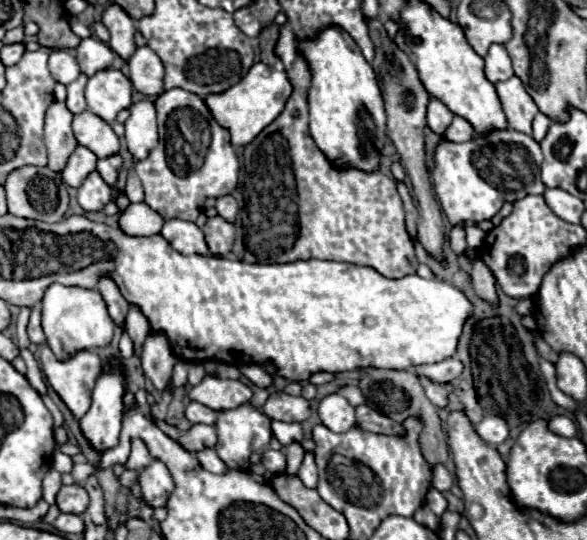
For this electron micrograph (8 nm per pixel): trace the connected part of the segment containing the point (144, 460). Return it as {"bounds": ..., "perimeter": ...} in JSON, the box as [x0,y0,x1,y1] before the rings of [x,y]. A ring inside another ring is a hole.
{"bounds":[123,438,153,470],"perimeter":[[[133,438],[131,440],[131,454],[129,454],[129,460],[123,464],[127,470],[143,470],[145,466],[149,466],[153,460],[153,456],[149,454],[147,446],[143,440],[139,438]]]}

